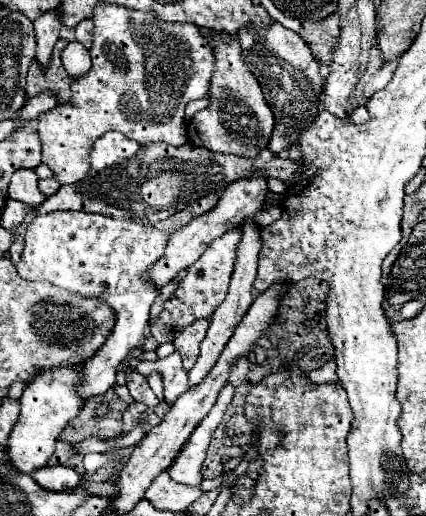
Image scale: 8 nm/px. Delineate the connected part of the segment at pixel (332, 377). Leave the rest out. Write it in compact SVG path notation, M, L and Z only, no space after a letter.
M334 360L326 362L326 364L324 364L322 368L318 368L318 370L312 370L312 372L308 374L308 378L310 378L312 382L336 382L338 378L336 378Z

